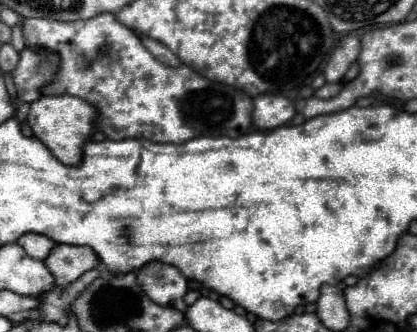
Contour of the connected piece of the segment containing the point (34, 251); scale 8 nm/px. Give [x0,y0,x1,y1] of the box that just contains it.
[17,233,57,261]

